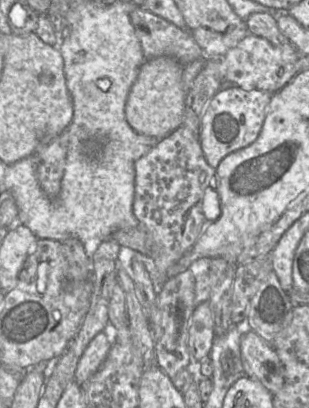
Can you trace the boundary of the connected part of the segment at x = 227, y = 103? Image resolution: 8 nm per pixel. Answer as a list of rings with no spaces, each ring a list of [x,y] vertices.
[[[225,82],[212,97],[201,117],[199,140],[207,163],[216,168],[228,154],[253,143],[258,137],[272,97],[272,93],[261,90],[245,90]]]

